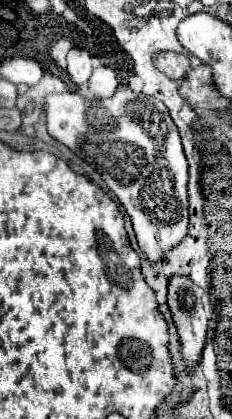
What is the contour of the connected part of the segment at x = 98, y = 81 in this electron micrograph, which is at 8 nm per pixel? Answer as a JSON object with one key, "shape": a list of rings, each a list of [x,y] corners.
{"shape":[[[98,66],[90,76],[90,92],[94,98],[108,98],[116,92],[118,80],[112,68]]]}

